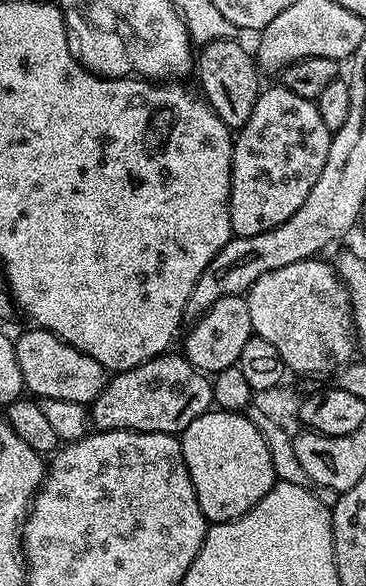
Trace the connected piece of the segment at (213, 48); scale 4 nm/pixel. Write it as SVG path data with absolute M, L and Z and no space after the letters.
M232 38L202 44L195 56L195 77L201 83L200 95L230 130L240 130L247 118L251 118L251 110L255 110L255 102L263 91L254 53L250 49L248 52L238 40Z

